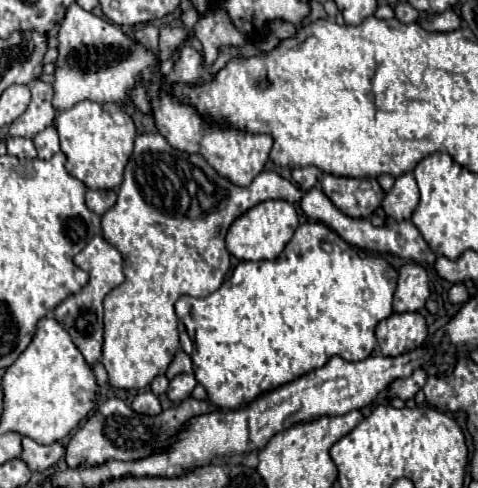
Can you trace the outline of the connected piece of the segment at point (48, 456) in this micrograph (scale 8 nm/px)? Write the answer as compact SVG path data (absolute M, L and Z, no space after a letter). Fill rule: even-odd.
M23 438L23 454L21 458L25 460L25 464L33 470L33 472L45 472L47 468L51 468L59 458L63 458L65 454L65 448L61 442L55 442L55 444L49 444L49 446L43 446L43 444L37 444L35 440L31 438Z

